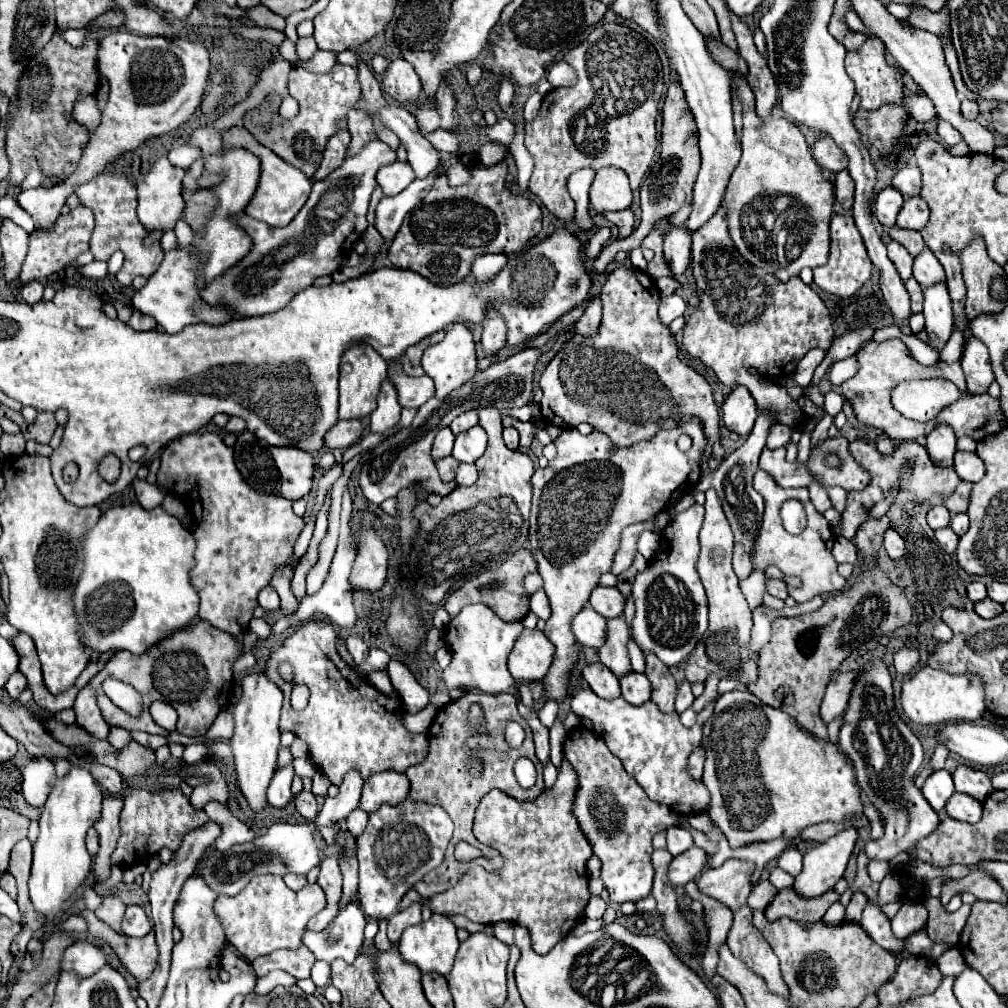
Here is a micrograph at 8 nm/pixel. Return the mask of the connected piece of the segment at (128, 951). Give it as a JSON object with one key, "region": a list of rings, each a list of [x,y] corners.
{"region":[[[91,910],[79,912],[89,924],[89,934],[93,938],[105,940],[115,954],[119,956],[121,964],[127,968],[131,976],[135,976],[137,982],[147,980],[151,972],[157,966],[157,944],[153,932],[145,938],[129,938],[129,936],[119,936],[115,930],[111,930],[107,924],[103,924]]]}

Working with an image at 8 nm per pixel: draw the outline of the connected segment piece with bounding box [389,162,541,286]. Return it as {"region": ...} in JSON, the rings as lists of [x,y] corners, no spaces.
{"region":[[[501,162],[497,166],[475,166],[471,168],[473,178],[465,186],[451,188],[447,184],[447,176],[437,178],[429,194],[417,208],[413,208],[399,232],[395,234],[391,246],[389,246],[389,260],[395,268],[401,270],[413,270],[421,274],[423,278],[431,280],[439,286],[449,286],[465,280],[471,272],[471,264],[477,256],[483,254],[517,254],[521,252],[539,232],[541,232],[541,208],[531,198],[521,198],[505,190],[505,176],[507,176],[507,164]]]}

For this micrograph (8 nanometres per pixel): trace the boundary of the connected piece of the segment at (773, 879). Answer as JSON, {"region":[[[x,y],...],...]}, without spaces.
{"region":[[[773,868],[771,874],[769,874],[769,882],[777,888],[777,890],[783,890],[783,888],[791,888],[793,886],[793,876],[789,876],[787,872],[783,872],[781,868]]]}

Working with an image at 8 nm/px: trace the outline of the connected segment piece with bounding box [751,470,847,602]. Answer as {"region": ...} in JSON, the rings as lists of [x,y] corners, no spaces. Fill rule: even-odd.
{"region":[[[757,470],[755,478],[753,478],[753,488],[763,496],[765,500],[765,514],[763,514],[763,522],[757,534],[757,540],[753,544],[753,552],[751,552],[751,562],[753,562],[753,570],[765,570],[767,566],[777,566],[783,576],[797,576],[801,580],[801,588],[793,588],[787,584],[787,592],[793,600],[797,602],[809,602],[815,596],[827,594],[827,592],[839,592],[845,588],[847,580],[839,576],[837,572],[837,562],[831,554],[831,548],[827,548],[825,540],[833,538],[831,526],[829,522],[823,518],[821,512],[817,512],[813,508],[813,504],[809,498],[807,488],[793,488],[793,490],[785,490],[779,484],[773,484],[773,480],[769,480],[765,476],[765,472]],[[769,492],[771,492],[771,502],[769,502]],[[796,499],[803,505],[807,515],[805,530],[797,536],[791,536],[785,528],[783,528],[780,518],[780,506],[785,500]]]}

